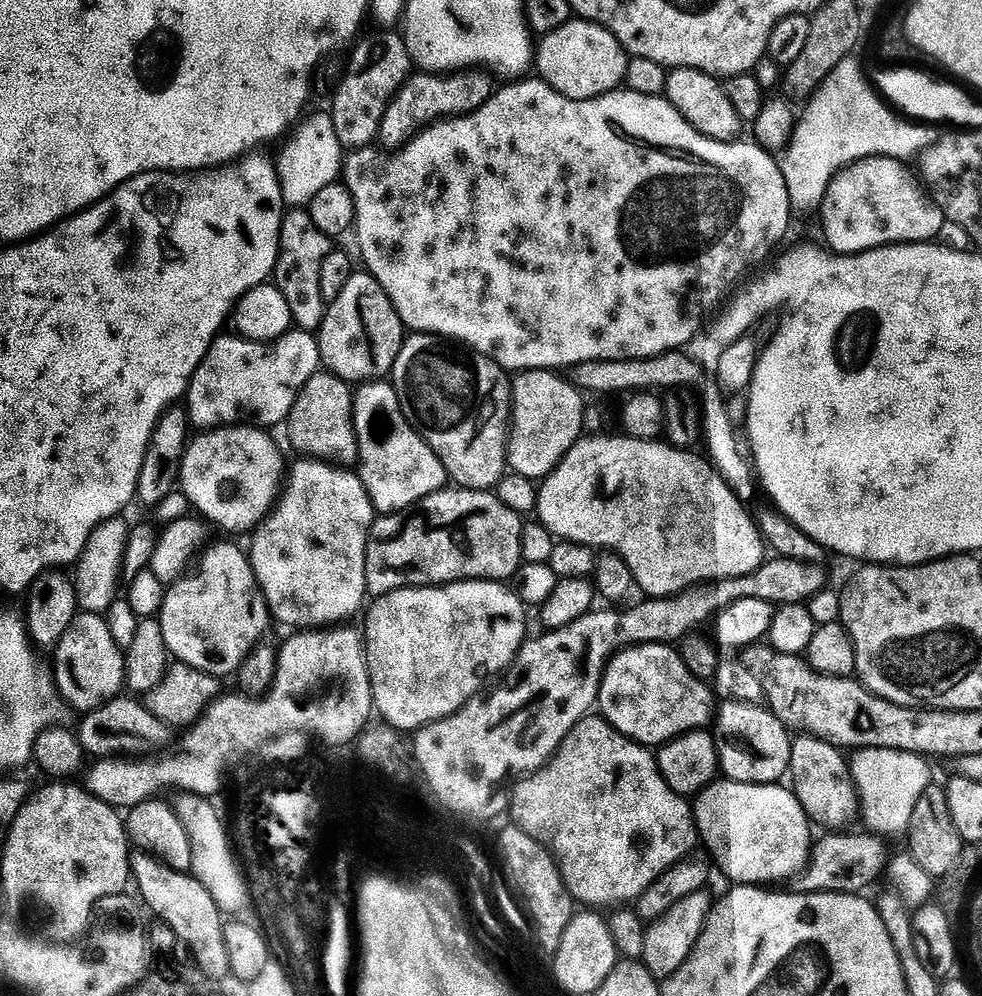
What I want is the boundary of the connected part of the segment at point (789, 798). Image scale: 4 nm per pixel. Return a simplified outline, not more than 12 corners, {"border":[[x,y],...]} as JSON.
{"border":[[717,779],[699,839],[736,884],[808,866],[813,825],[791,787]]}

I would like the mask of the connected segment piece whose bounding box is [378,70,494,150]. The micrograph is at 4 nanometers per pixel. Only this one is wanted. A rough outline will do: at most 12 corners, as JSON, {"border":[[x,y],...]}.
{"border":[[487,71],[409,75],[379,143],[403,148],[429,124],[478,110]]}

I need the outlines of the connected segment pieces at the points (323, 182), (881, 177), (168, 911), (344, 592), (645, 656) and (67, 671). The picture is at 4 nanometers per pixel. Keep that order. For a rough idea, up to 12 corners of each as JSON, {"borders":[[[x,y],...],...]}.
{"borders":[[[331,115],[301,119],[278,168],[284,202],[337,183],[346,149]],[[862,160],[822,205],[833,253],[932,242],[943,208],[899,160]],[[145,849],[135,883],[192,947],[205,977],[231,973],[222,911],[202,882]],[[335,462],[289,467],[250,559],[271,615],[348,622],[377,505]],[[673,645],[604,668],[602,716],[663,746],[713,723],[712,692]],[[101,613],[56,645],[55,691],[96,710],[125,691],[125,653]]]}

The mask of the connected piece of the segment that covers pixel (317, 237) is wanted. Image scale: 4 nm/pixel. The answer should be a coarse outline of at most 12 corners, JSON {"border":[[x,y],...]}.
{"border":[[308,210],[285,211],[274,283],[293,325],[324,320],[319,276],[334,244]]}

